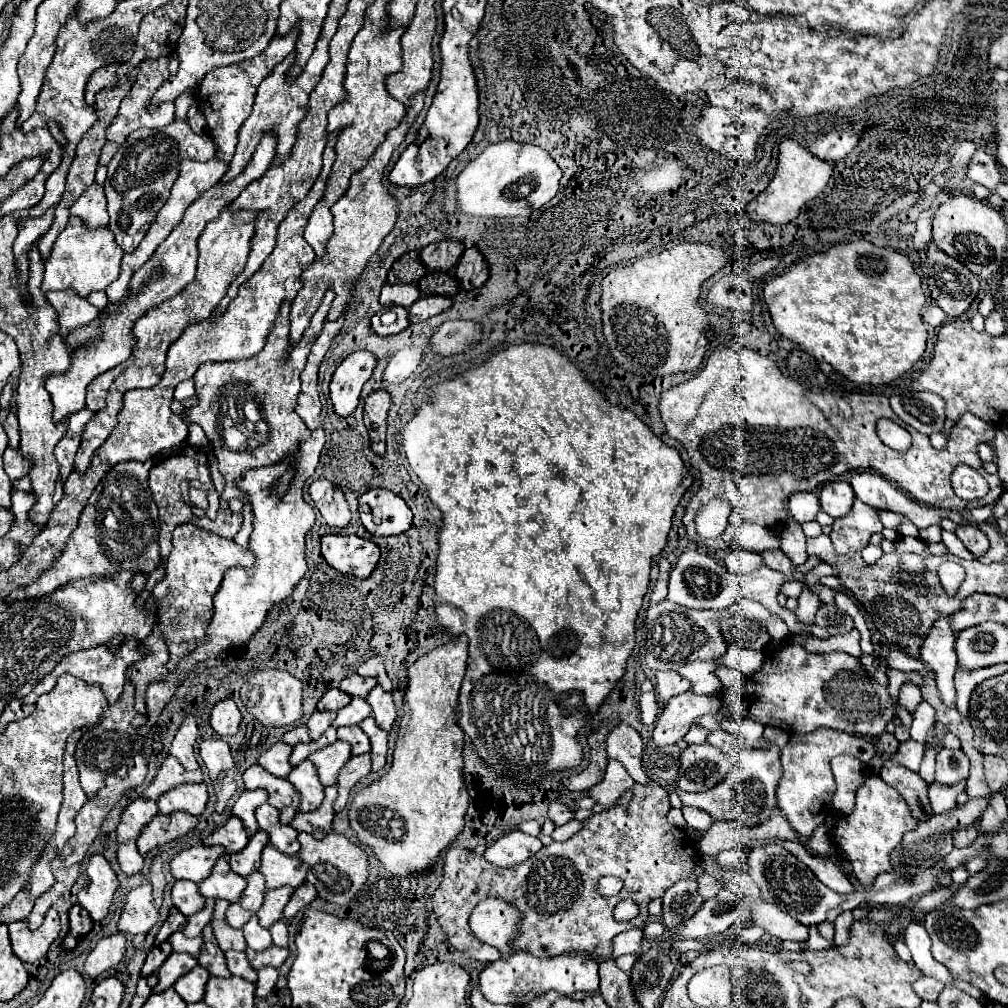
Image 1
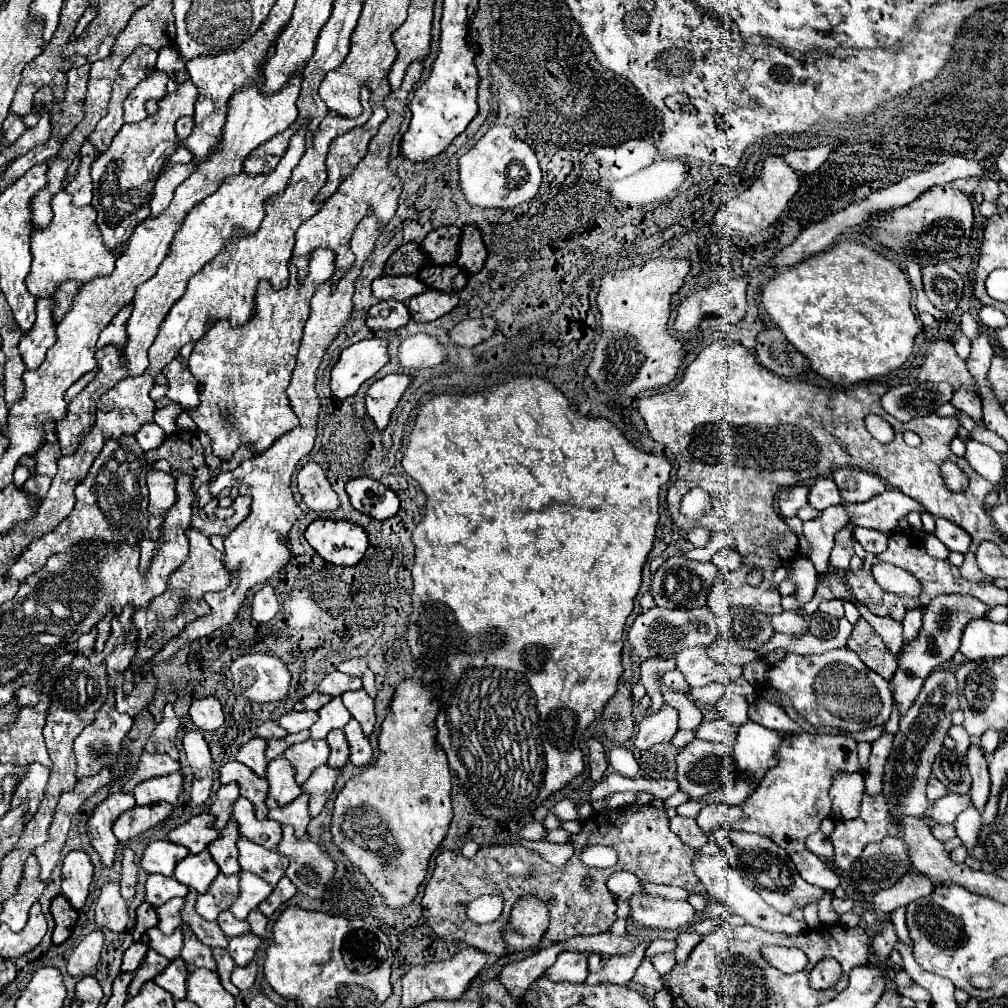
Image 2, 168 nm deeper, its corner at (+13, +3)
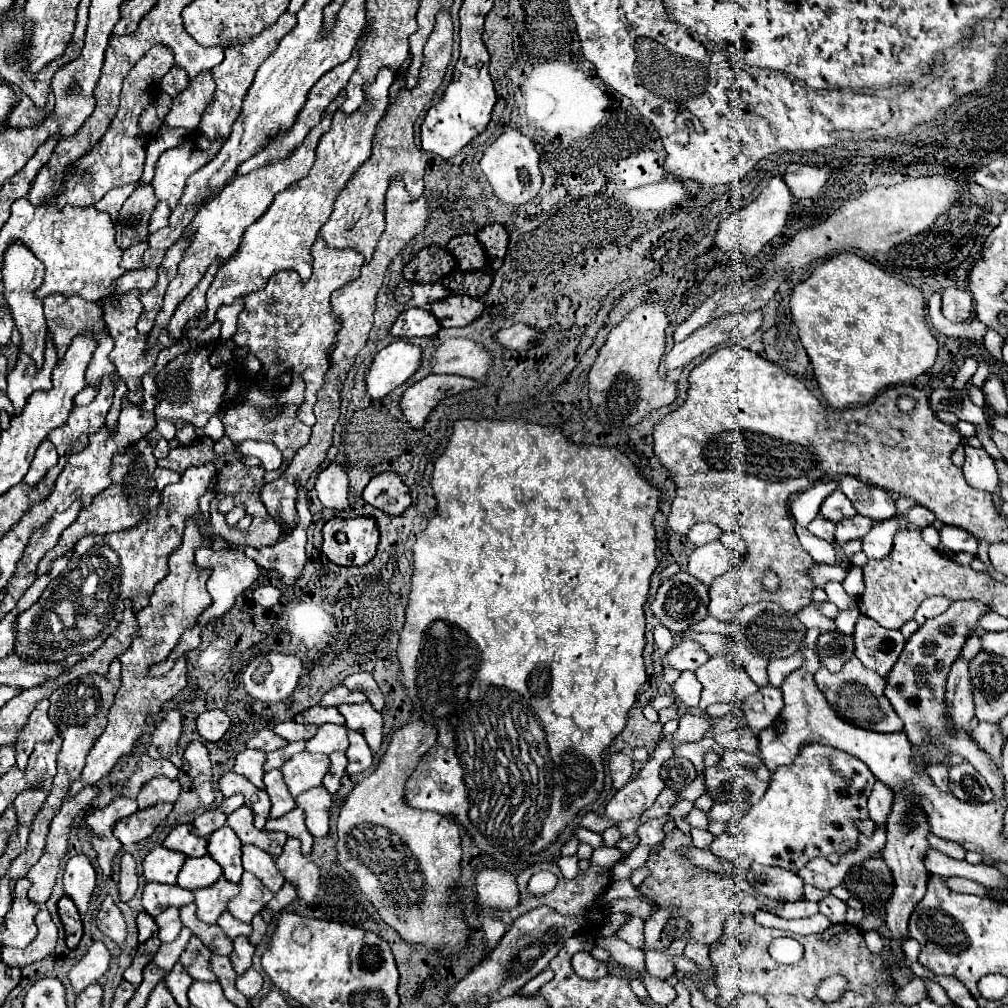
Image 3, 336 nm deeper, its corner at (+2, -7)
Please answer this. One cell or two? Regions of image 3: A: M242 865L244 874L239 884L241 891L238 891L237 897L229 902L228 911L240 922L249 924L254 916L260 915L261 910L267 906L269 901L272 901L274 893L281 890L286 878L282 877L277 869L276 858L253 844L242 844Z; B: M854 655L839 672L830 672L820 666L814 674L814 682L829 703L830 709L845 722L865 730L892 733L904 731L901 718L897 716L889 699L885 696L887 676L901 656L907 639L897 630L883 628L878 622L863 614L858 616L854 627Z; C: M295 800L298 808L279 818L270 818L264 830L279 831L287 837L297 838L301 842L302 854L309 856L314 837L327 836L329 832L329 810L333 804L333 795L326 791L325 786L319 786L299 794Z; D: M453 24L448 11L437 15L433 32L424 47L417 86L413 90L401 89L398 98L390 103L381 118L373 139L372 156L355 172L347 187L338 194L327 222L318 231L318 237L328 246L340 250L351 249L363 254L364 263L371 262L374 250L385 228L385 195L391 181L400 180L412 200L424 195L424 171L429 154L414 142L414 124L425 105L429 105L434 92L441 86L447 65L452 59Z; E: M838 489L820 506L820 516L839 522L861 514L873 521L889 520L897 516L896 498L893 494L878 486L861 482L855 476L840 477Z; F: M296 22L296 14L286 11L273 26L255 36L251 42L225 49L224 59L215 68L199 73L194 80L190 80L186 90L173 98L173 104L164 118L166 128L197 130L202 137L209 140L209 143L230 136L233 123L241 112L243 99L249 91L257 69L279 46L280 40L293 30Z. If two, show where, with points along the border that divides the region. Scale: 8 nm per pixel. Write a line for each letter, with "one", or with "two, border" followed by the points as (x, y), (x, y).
A: two, border (244, 872), (252, 873), (268, 889), (274, 892)
B: two, border (854, 654), (867, 667), (873, 669), (885, 679)
C: two, border (298, 807), (305, 813), (305, 828), (314, 836)
D: one
E: two, border (838, 489), (849, 500), (858, 512)
F: two, border (209, 71), (215, 84), (214, 94), (200, 117), (197, 129)

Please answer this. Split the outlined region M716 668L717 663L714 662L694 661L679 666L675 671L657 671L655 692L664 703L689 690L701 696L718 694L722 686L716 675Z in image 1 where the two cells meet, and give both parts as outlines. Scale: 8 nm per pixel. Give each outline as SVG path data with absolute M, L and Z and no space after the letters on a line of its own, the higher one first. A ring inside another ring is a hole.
M694 661L688 665L682 665L677 668L681 677L691 683L690 691L696 695L710 696L718 694L722 690L720 679L716 675L717 663Z
M677 670L675 671L657 671L655 672L657 692L664 703L668 702L671 697L679 695L683 692L691 689L691 683L687 682L687 679L681 677Z

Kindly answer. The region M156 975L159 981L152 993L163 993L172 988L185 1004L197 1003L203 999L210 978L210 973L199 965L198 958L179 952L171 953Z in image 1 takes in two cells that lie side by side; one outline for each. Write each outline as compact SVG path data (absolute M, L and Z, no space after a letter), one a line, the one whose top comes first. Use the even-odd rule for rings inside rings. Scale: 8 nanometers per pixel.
M179 952L171 953L156 972L159 981L153 987L152 993L163 993L166 989L172 988L177 979L192 971L196 965L199 965L198 958Z
M196 965L192 971L177 979L172 989L181 996L185 1004L197 1003L205 996L205 988L209 978L210 973L201 965Z

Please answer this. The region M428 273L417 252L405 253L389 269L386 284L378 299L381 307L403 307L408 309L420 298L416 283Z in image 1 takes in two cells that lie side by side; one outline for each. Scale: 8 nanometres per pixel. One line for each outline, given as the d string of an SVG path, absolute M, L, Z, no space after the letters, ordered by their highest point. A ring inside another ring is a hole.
M417 252L405 253L389 269L386 284L416 284L428 273Z
M385 284L378 299L381 307L403 307L408 309L420 298L416 284Z

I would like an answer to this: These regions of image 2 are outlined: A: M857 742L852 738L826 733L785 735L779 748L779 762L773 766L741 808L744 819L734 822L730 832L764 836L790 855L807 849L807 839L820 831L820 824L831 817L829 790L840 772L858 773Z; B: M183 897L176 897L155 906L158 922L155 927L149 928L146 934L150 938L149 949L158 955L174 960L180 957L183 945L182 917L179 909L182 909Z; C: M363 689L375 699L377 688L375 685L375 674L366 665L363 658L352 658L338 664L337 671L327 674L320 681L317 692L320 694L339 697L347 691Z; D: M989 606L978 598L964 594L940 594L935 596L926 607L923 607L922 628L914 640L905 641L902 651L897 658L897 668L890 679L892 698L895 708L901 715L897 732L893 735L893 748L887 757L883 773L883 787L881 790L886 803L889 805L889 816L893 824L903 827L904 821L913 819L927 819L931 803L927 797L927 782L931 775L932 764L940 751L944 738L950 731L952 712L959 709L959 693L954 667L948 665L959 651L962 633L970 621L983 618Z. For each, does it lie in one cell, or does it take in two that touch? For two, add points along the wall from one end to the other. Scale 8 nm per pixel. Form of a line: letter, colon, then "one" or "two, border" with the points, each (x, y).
A: one
B: two, border (154, 927), (167, 934), (177, 926), (180, 927)
C: two, border (337, 671), (356, 676), (361, 682), (362, 688)
D: two, border (948, 665), (935, 668), (927, 676), (913, 703), (901, 715)

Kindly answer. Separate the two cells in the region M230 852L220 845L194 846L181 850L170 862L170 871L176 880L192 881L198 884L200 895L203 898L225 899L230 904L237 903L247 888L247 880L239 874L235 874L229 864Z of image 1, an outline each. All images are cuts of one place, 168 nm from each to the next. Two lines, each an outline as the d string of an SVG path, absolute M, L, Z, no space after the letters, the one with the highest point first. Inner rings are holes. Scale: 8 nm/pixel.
M220 845L194 846L181 850L170 862L170 871L176 880L192 881L200 884L222 858L230 858L230 852Z
M222 858L211 875L198 884L198 887L203 898L225 899L233 904L241 900L243 891L247 888L247 880L235 874L228 858Z

